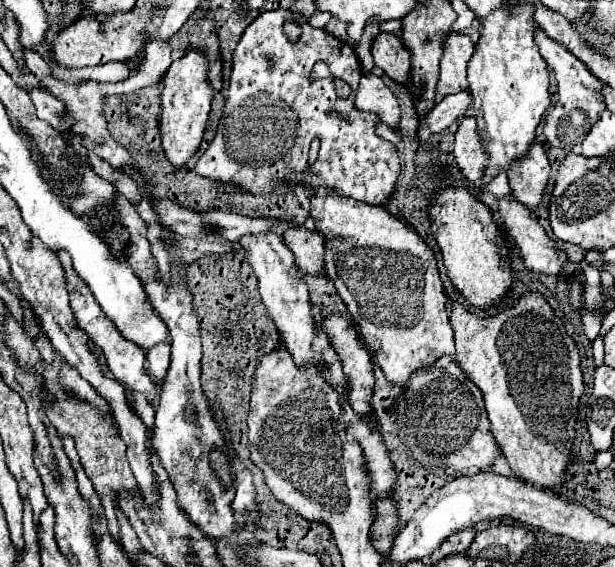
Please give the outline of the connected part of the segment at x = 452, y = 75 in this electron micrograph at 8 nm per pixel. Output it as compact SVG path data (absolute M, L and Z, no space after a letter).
M449 32L443 42L443 58L439 64L439 80L437 80L437 96L443 98L447 94L457 94L467 90L467 62L471 60L475 44L469 36Z

